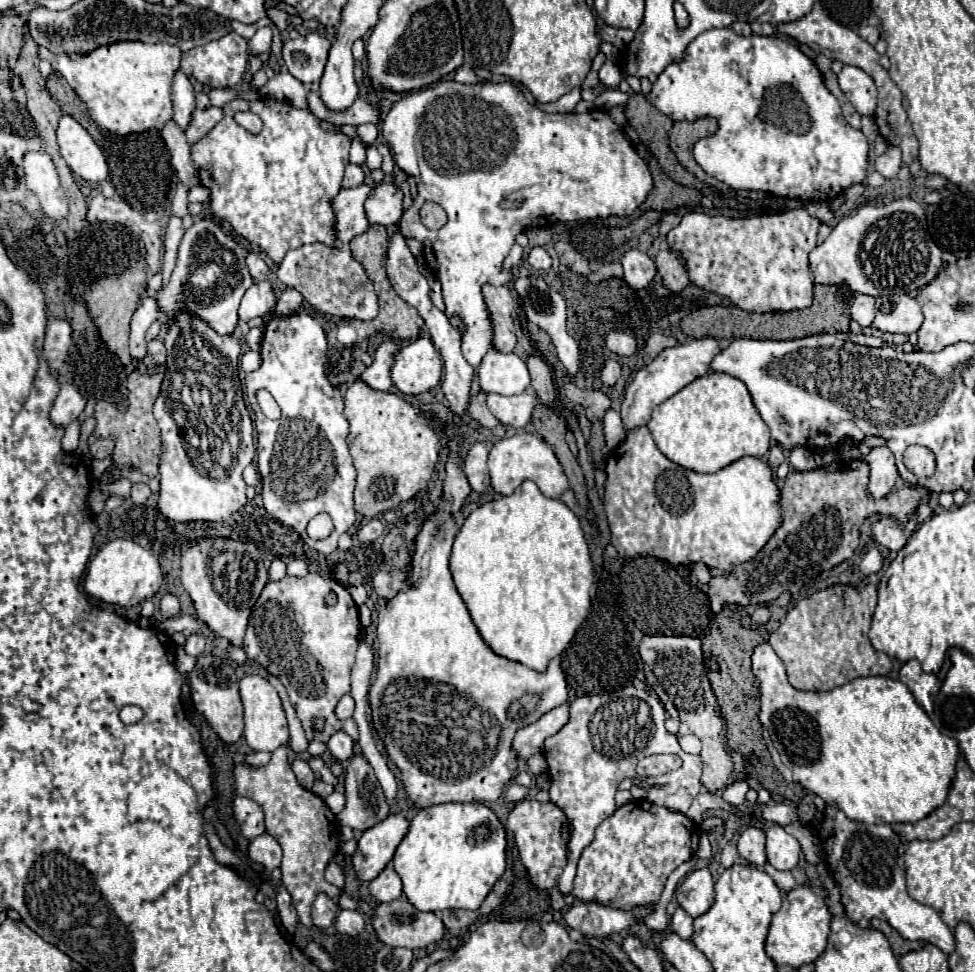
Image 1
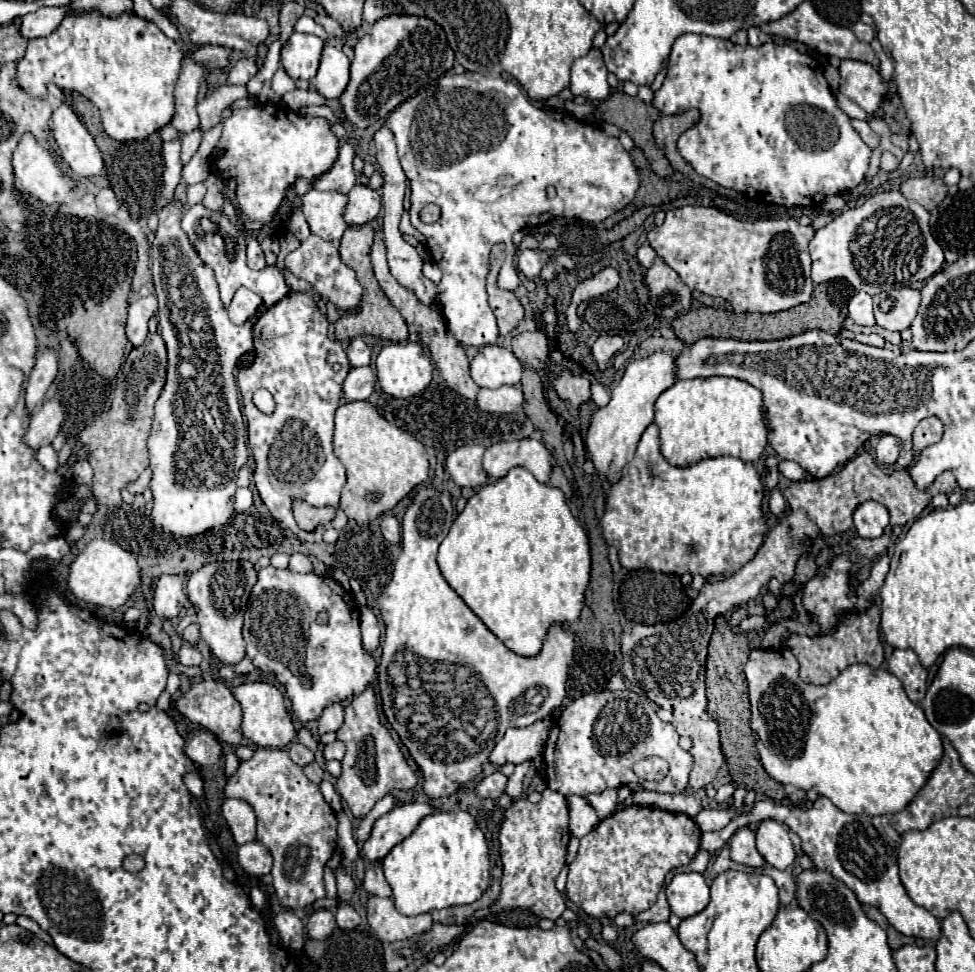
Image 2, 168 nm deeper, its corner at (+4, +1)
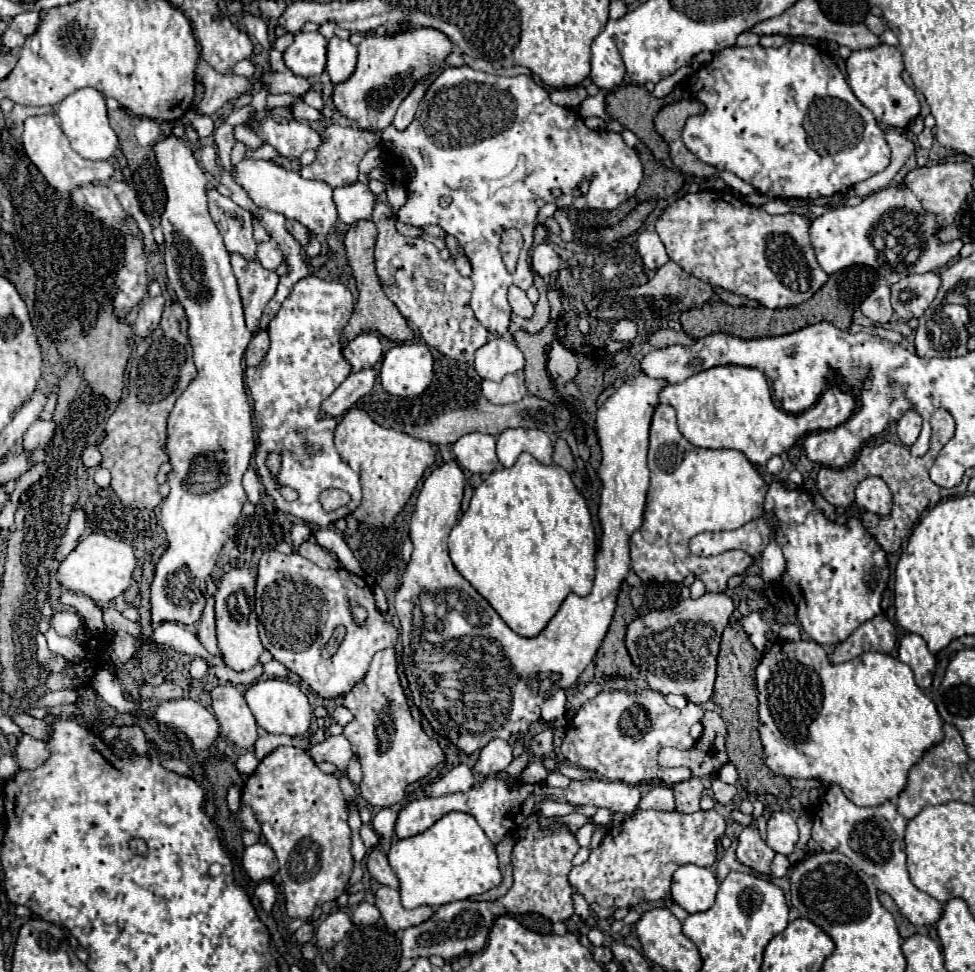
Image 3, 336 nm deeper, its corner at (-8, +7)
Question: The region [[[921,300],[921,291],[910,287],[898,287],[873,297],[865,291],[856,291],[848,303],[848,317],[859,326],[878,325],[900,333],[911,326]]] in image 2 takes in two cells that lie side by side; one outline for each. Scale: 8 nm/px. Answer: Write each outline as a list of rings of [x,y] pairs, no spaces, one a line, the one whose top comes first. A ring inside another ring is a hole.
[[[910,287],[875,294],[872,301],[876,325],[897,333],[908,329],[917,315],[921,300],[921,291]]]
[[[856,291],[848,303],[848,317],[859,326],[876,326],[872,296],[865,291]]]

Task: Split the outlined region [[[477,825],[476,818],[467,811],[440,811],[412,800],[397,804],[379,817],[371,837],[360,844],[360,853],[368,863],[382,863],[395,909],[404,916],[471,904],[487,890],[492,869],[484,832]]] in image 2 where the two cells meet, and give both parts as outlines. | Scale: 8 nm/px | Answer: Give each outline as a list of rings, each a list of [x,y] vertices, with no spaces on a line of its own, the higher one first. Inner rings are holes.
[[[414,800],[397,804],[375,822],[371,837],[360,844],[360,853],[368,863],[382,862],[394,846],[411,836],[423,818],[439,811],[439,808],[431,804]]]
[[[439,811],[423,818],[414,832],[382,860],[395,909],[404,916],[471,904],[491,882],[490,851],[476,818],[467,811]]]

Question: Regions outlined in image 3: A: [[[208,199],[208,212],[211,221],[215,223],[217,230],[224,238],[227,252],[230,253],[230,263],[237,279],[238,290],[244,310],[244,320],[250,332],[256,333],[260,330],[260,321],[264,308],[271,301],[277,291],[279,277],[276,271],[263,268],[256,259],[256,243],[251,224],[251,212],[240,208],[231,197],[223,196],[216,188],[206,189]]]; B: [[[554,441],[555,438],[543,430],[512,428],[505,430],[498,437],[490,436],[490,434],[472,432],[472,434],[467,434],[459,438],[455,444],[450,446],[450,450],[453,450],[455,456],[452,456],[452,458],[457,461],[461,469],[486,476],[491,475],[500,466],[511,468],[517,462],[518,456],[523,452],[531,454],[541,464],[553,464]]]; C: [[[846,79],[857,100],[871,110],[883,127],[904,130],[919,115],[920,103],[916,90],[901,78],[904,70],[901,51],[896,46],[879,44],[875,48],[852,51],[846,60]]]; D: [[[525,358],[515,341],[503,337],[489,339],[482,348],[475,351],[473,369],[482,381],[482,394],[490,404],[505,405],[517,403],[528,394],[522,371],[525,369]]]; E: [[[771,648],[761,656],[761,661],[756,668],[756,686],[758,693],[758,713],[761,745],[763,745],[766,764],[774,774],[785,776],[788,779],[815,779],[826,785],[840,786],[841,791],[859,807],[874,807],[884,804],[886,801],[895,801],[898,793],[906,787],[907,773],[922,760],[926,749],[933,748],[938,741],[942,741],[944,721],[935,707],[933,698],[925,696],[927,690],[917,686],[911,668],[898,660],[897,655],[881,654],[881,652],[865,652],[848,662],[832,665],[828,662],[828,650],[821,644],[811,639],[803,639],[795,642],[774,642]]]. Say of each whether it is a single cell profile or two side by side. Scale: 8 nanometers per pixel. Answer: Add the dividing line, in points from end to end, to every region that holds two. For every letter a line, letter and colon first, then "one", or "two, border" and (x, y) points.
A: two, border (230, 254), (237, 253), (249, 260), (256, 259)
B: two, border (496, 437), (495, 452), (499, 466)
C: one
D: two, border (520, 374), (508, 373), (496, 381), (483, 378), (481, 380)
E: one

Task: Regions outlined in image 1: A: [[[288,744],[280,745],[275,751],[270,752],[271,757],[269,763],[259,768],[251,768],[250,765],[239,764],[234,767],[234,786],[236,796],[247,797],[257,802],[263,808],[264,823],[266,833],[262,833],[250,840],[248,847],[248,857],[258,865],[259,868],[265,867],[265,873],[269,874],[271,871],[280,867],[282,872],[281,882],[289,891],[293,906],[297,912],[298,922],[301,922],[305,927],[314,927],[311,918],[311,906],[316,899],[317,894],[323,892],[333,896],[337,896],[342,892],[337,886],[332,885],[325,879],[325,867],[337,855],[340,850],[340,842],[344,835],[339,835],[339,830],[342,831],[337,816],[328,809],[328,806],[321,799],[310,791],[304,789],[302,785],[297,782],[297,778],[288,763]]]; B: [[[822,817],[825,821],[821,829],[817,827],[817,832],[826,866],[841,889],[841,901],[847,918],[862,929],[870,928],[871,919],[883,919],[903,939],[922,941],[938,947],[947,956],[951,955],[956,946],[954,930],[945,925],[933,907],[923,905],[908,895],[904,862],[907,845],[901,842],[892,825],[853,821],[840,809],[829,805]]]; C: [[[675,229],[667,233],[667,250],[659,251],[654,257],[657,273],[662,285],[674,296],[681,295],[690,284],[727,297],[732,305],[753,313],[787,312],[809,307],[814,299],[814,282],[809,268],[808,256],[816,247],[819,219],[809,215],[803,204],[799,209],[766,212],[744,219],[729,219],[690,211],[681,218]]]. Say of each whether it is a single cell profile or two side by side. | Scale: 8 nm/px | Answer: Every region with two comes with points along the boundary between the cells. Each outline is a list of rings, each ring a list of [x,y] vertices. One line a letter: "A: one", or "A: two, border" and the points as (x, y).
A: two, border (266, 833), (268, 832), (282, 849), (280, 866)
B: one
C: two, border (668, 249), (675, 251), (683, 261), (690, 283)

